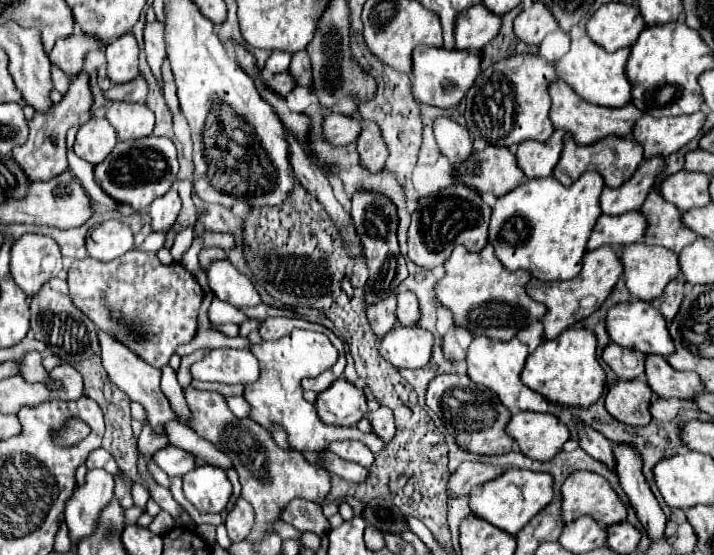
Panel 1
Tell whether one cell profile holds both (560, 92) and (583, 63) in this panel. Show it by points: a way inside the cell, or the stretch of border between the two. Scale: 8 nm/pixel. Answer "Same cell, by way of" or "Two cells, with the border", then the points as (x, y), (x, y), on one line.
Two cells, with the border (558, 78), (570, 85), (584, 101), (599, 105), (600, 107), (620, 108), (631, 102)

